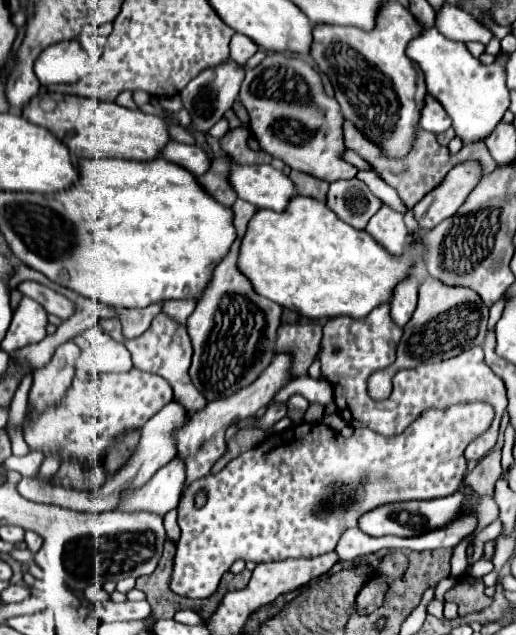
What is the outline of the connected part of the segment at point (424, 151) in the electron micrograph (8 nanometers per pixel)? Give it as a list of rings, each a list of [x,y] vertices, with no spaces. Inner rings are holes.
[[[348,120],[344,122],[344,140],[346,140],[346,146],[350,150],[358,152],[364,160],[368,160],[372,164],[372,168],[398,192],[398,196],[404,200],[406,206],[416,206],[416,202],[420,202],[444,178],[444,174],[452,166],[456,166],[456,164],[460,164],[464,160],[478,160],[482,164],[482,168],[484,168],[484,174],[488,174],[488,172],[492,172],[496,168],[496,162],[492,162],[492,158],[488,154],[488,148],[484,146],[484,142],[480,142],[476,146],[464,146],[458,154],[452,156],[452,154],[448,154],[448,148],[446,146],[440,146],[436,142],[436,136],[434,134],[428,134],[424,130],[418,130],[416,136],[418,136],[416,138],[416,150],[412,150],[412,154],[408,154],[408,158],[390,160],[390,158],[384,158],[380,154],[380,150],[376,150],[376,146],[372,146],[372,142],[368,142],[364,138],[364,134],[360,134],[352,126],[352,122],[348,122]]]

